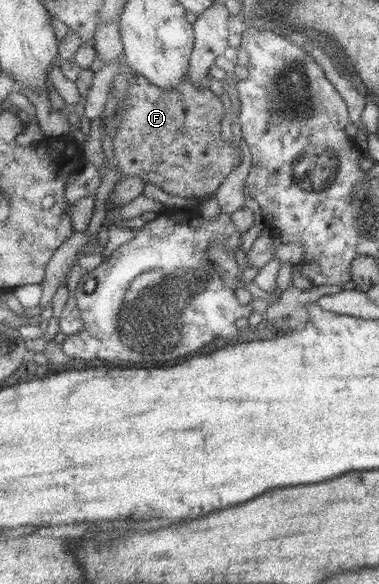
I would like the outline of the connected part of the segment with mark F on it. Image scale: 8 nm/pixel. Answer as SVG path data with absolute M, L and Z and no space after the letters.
M135 73L134 78L129 81L127 95L118 115L120 120L112 139L117 167L125 176L141 175L146 178L147 183L154 184L169 194L194 200L214 194L222 185L223 179L240 164L237 154L243 154L242 145L221 140L220 122L224 116L224 107L219 97L215 96L205 83L193 88L187 74L184 74L173 91L167 91Z

